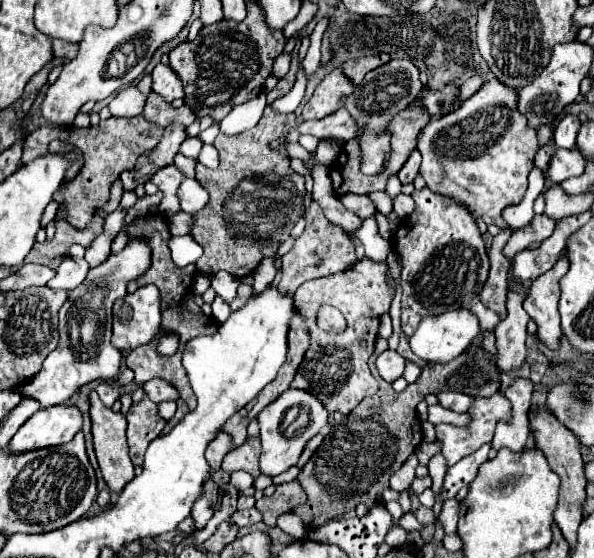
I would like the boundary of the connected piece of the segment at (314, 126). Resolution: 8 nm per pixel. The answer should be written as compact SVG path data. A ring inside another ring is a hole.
M337 110L329 114L327 118L321 120L311 120L311 122L301 122L297 124L299 134L311 134L315 138L335 138L335 140L351 140L361 134L361 126L357 126L355 118L345 110Z

